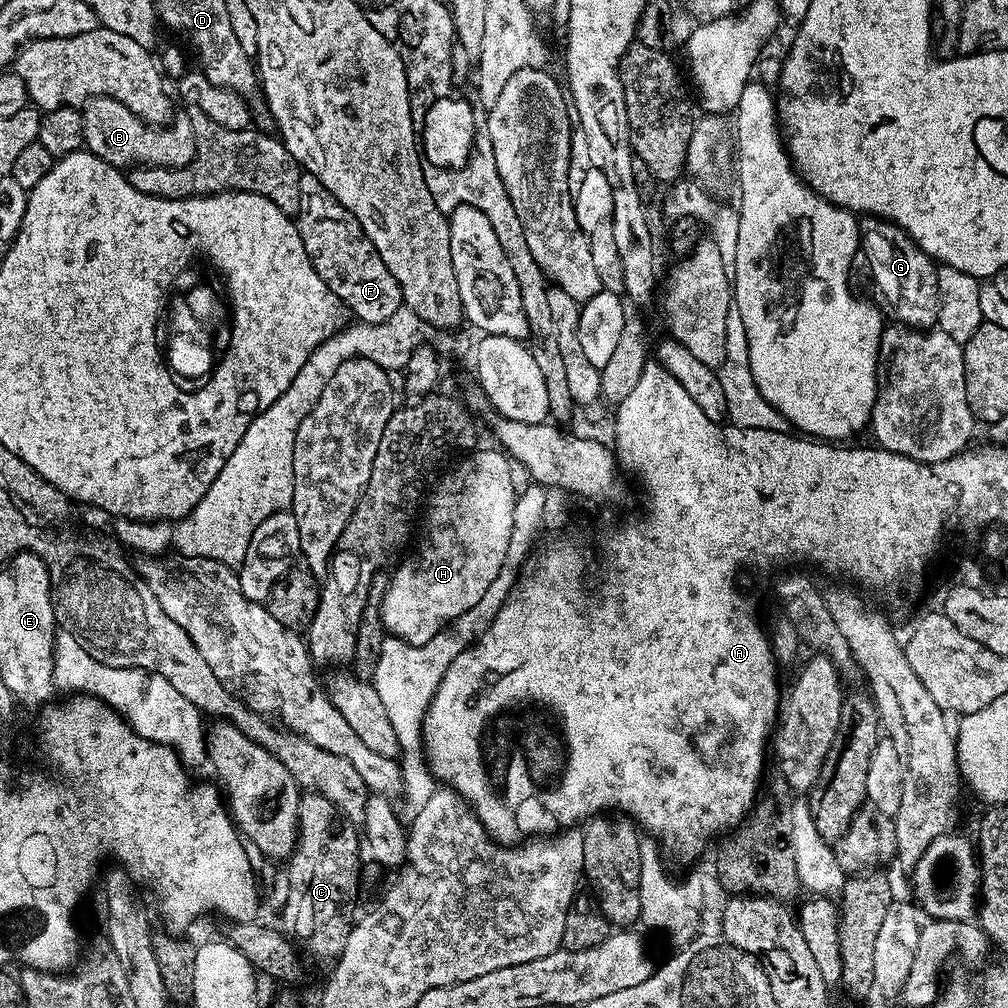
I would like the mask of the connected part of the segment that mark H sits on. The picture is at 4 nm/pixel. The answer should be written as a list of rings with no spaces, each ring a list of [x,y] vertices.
[[[492,447],[493,449],[482,448],[469,451],[465,455],[468,457],[457,468],[450,469],[437,482],[436,489],[432,493],[430,493],[431,491],[427,493],[426,508],[428,504],[428,513],[424,516],[424,537],[420,540],[420,549],[413,556],[405,555],[395,565],[395,568],[397,567],[396,573],[393,574],[392,581],[386,584],[386,587],[383,589],[380,608],[381,620],[384,623],[385,629],[391,635],[398,637],[399,640],[406,641],[407,644],[425,644],[426,642],[430,642],[430,638],[434,638],[434,634],[438,634],[442,629],[447,628],[453,620],[456,620],[462,614],[466,614],[466,610],[470,610],[470,606],[475,606],[482,599],[482,594],[486,594],[486,589],[490,587],[490,582],[494,582],[494,578],[498,578],[498,574],[502,570],[502,562],[506,558],[506,546],[510,546],[510,530],[514,530],[514,506],[516,505],[517,496],[514,492],[513,484],[510,482],[509,457],[495,447]]]

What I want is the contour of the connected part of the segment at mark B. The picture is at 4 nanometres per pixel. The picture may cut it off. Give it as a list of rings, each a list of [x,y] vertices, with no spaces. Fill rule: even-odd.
[[[96,96],[83,105],[80,117],[84,148],[115,168],[127,170],[142,164],[181,168],[194,158],[194,130],[191,115],[176,114],[167,126],[157,126],[147,124],[142,118],[126,110],[126,106],[122,106],[122,102],[114,98]]]

